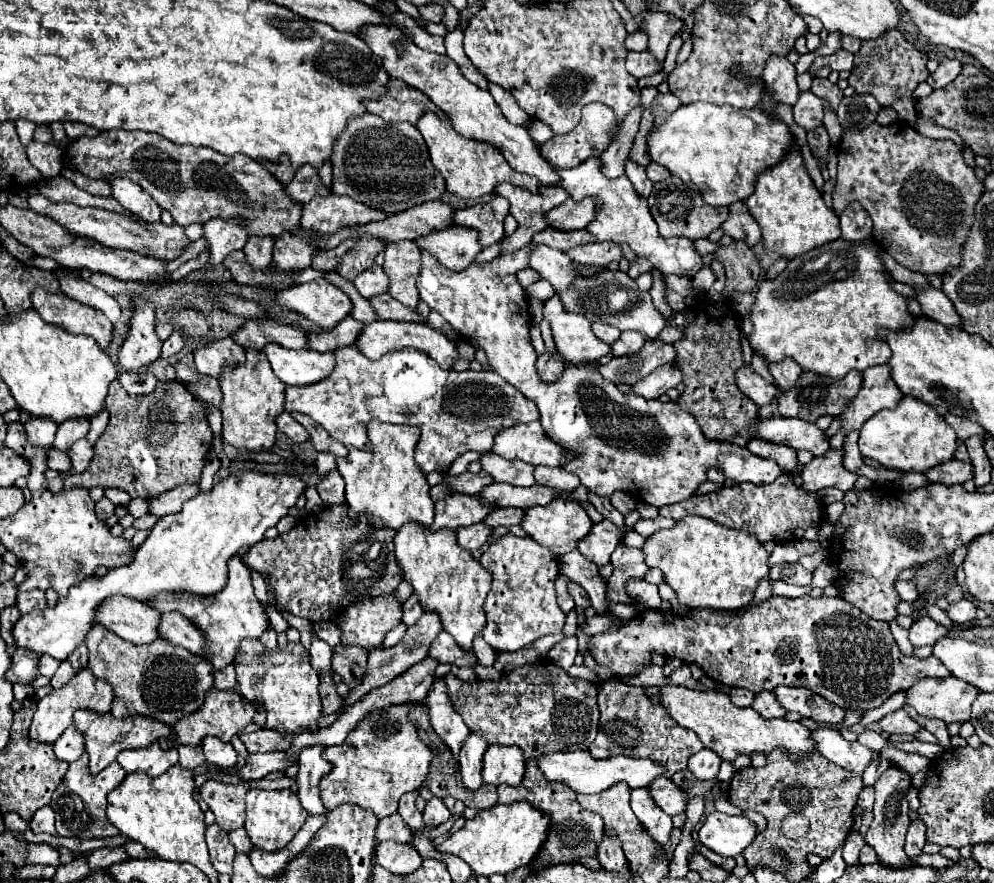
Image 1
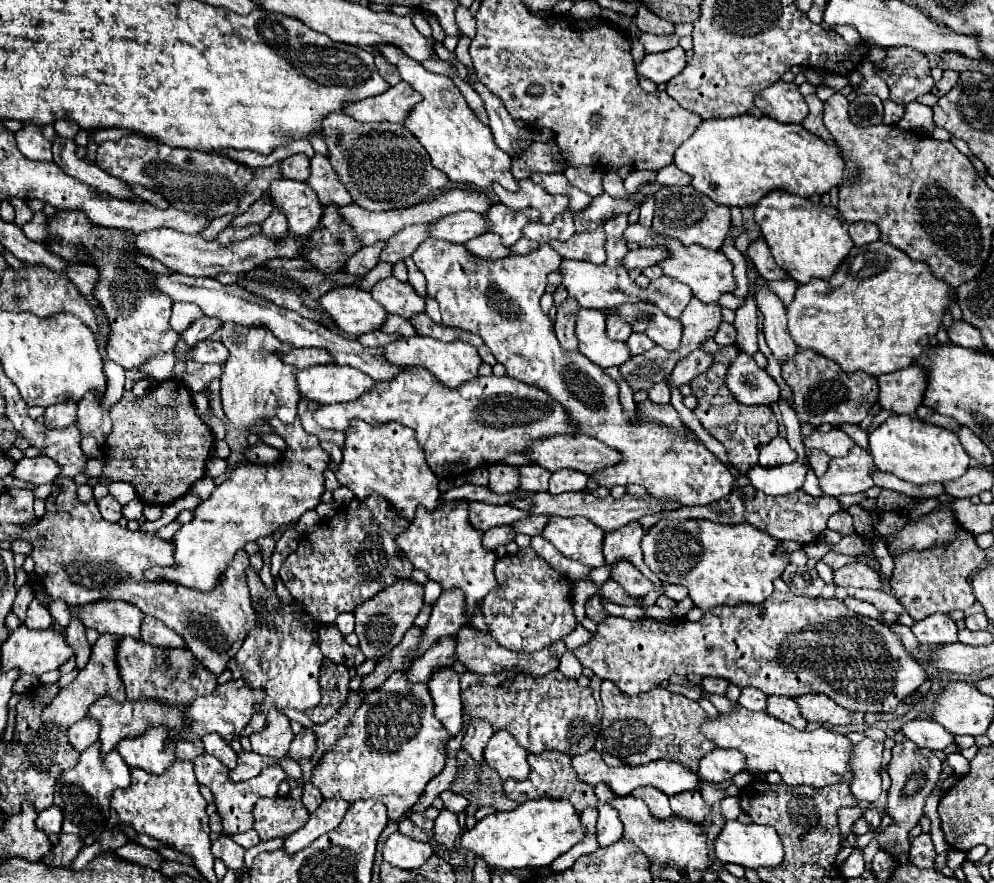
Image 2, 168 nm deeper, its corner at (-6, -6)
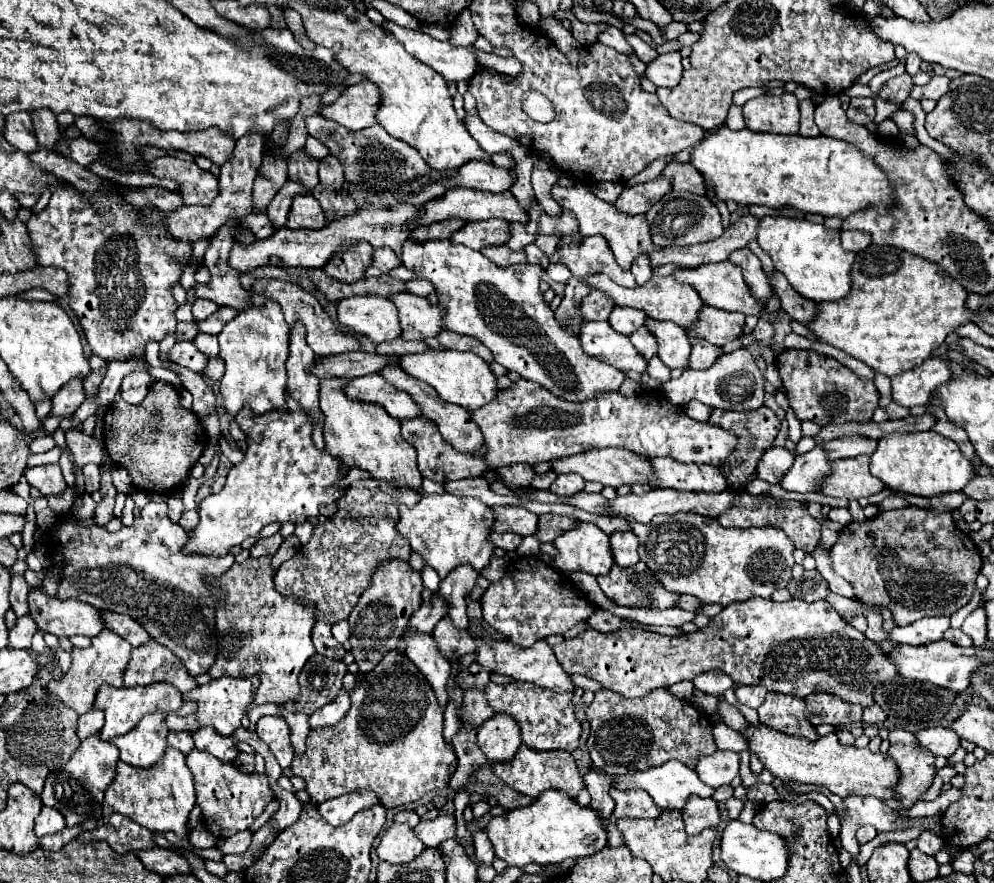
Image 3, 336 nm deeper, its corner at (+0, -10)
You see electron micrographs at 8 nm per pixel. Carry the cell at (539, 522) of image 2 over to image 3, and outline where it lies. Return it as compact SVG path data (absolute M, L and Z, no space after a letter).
M542 515L538 521L538 533L536 537L540 541L554 541L560 533L574 529L578 521L574 517L566 517L566 515Z

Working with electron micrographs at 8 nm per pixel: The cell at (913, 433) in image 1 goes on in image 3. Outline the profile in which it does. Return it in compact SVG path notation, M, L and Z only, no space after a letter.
M890 433L878 441L876 453L870 457L870 473L886 483L888 489L918 497L936 497L962 491L976 475L974 465L962 455L952 439L938 433Z

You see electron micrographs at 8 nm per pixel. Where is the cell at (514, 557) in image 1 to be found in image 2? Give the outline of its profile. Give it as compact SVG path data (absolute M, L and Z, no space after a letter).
M534 549L504 555L496 561L494 575L500 591L491 591L481 603L488 633L502 647L516 653L540 651L574 631L576 619L572 613L572 585L554 571Z

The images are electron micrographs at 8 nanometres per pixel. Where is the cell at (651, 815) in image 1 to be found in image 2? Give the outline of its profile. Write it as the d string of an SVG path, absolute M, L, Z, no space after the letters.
M640 787L640 789L634 789L632 795L640 797L648 805L652 817L656 817L656 819L670 819L672 817L668 797L660 789L656 789L656 787Z

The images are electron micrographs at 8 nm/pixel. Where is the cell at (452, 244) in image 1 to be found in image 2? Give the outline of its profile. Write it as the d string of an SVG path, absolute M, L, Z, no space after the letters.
M494 233L478 235L478 237L470 239L468 243L464 243L464 247L468 253L472 253L474 257L480 257L480 259L502 259L508 255L508 249L504 245L500 245L500 237L496 237Z

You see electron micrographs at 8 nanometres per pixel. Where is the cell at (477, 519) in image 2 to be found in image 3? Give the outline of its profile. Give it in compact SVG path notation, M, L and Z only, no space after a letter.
M494 507L496 521L492 531L512 531L522 537L536 535L538 531L538 515L530 513L524 507Z

